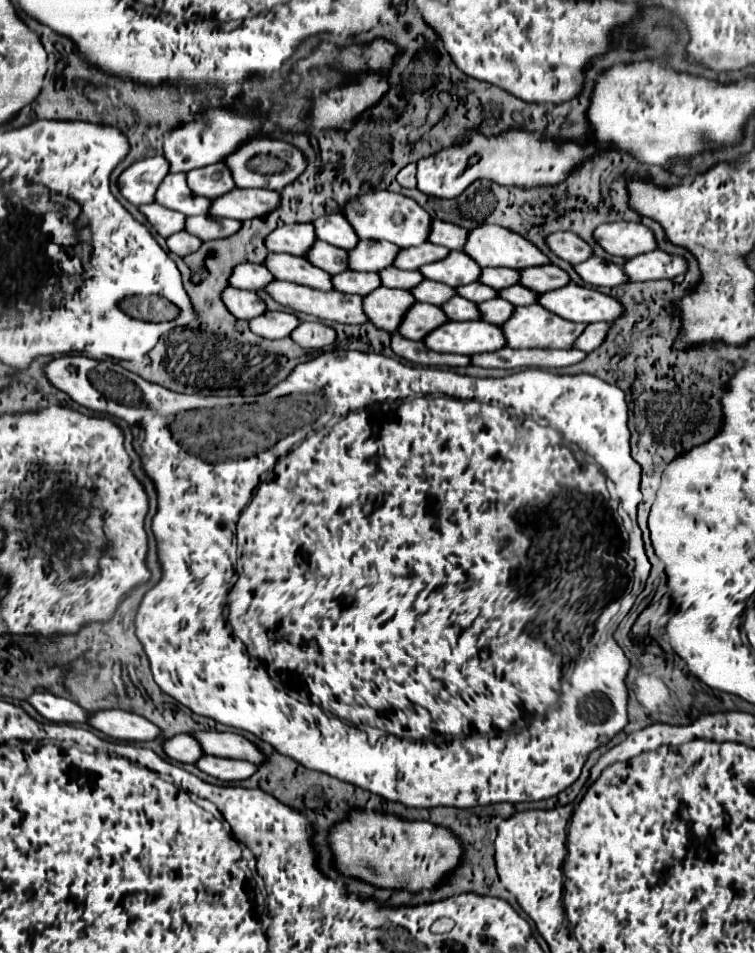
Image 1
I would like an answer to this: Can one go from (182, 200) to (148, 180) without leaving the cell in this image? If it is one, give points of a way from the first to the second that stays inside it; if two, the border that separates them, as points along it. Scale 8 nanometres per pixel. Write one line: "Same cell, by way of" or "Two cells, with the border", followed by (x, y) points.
Two cells, with the border (153, 201), (155, 191), (158, 189), (159, 183), (162, 183), (162, 180), (166, 177), (166, 174), (169, 173)

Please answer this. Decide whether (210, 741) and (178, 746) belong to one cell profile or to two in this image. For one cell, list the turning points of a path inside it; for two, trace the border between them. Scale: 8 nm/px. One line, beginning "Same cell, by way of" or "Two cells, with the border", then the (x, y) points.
Two cells, with the border (191, 733), (191, 735), (195, 739), (197, 739), (198, 744), (202, 747), (203, 754)

